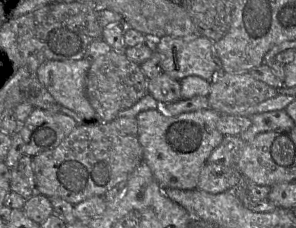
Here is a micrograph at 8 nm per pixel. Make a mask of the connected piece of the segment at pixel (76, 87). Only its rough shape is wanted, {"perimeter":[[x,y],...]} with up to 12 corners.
{"perimeter":[[48,61],[35,77],[60,105],[99,119],[86,95],[91,61]]}

